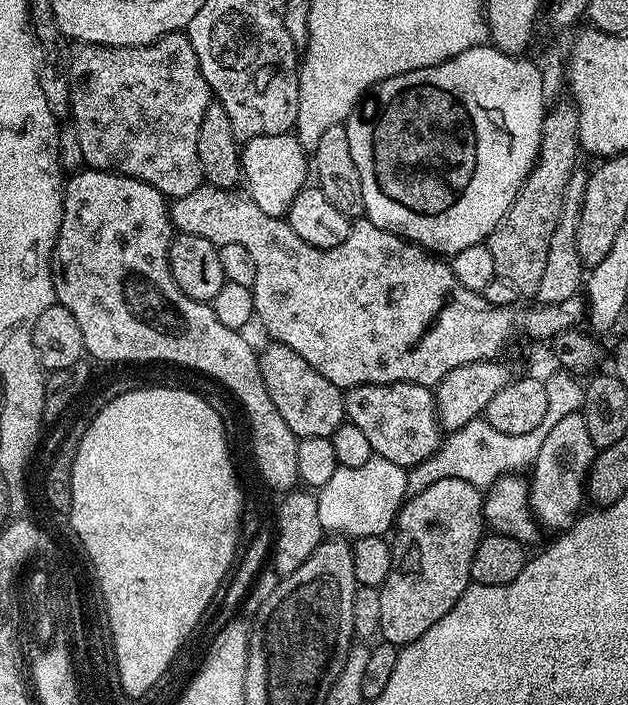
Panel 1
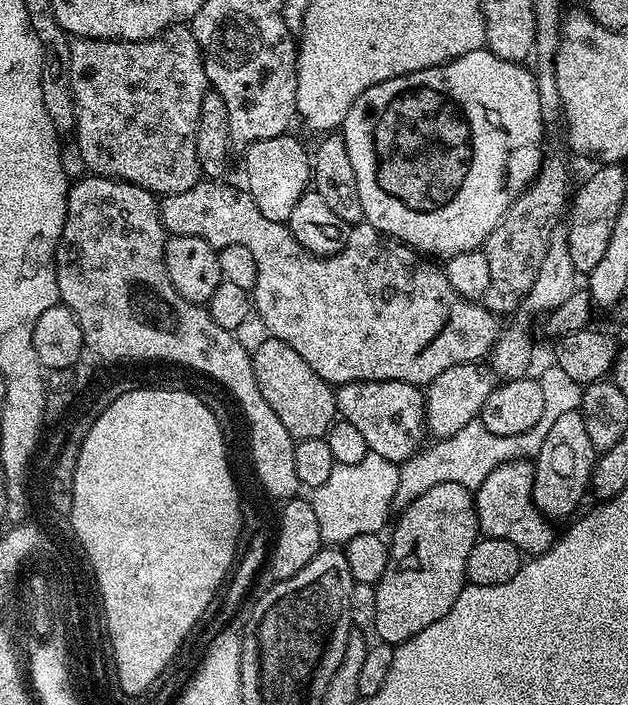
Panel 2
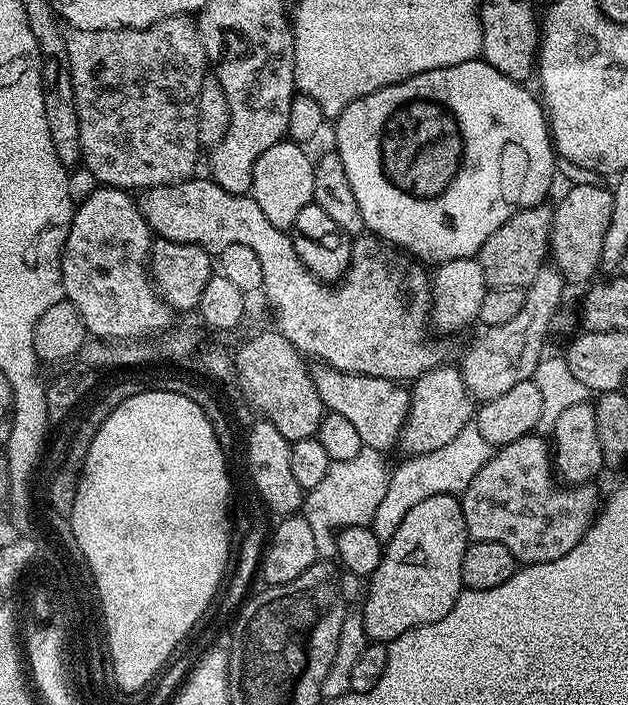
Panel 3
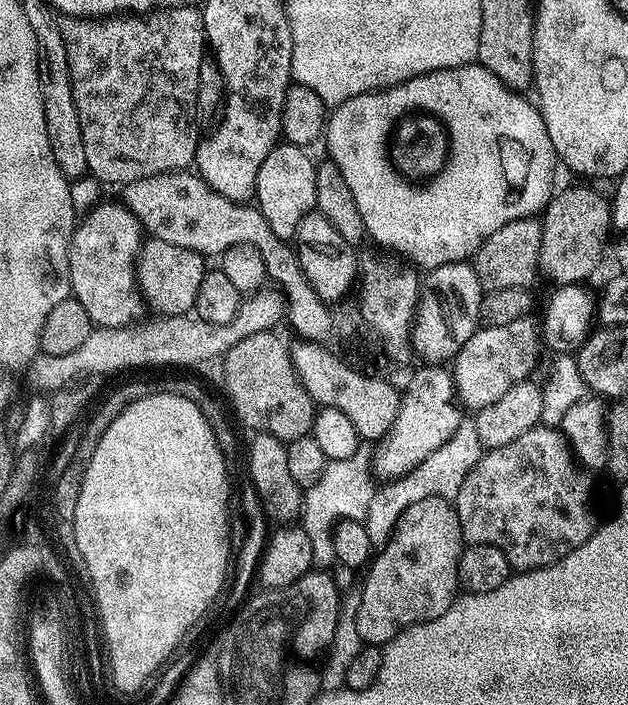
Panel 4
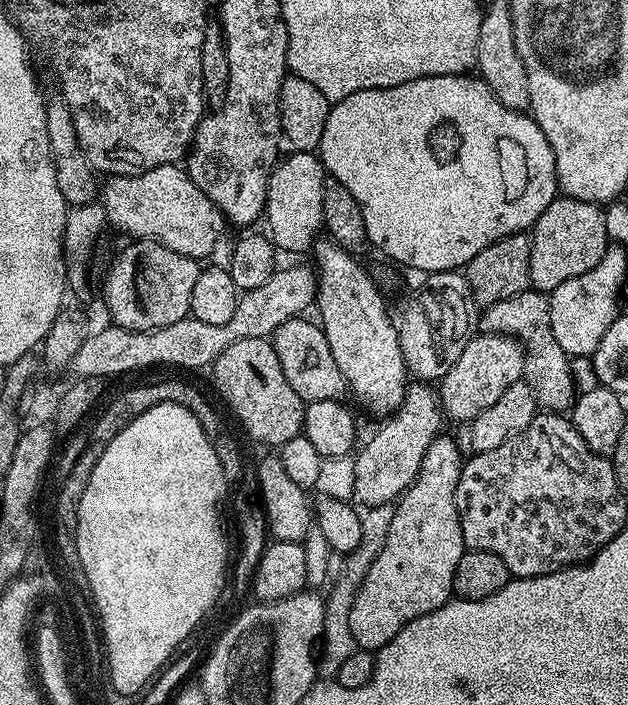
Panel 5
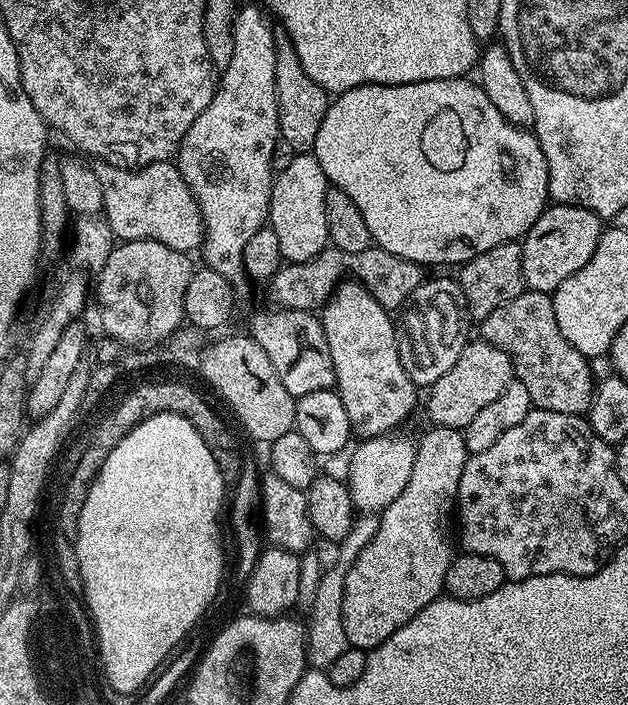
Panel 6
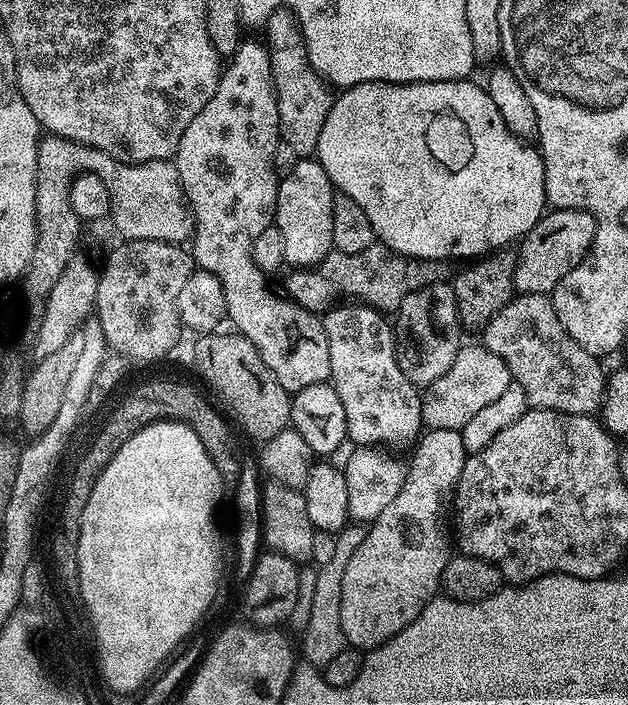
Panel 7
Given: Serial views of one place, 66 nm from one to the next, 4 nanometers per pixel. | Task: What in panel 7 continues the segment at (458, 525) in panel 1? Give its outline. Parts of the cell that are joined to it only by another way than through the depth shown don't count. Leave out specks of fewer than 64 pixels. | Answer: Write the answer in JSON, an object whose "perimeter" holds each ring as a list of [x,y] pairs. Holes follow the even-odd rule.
{"perimeter":[[[430,428],[416,441],[410,455],[412,455],[412,465],[410,463],[407,465],[402,490],[398,490],[394,502],[390,502],[390,506],[386,506],[386,510],[382,510],[382,514],[378,514],[378,518],[367,525],[362,538],[362,546],[358,546],[358,550],[354,550],[354,554],[350,554],[350,558],[346,562],[346,574],[342,574],[342,634],[351,647],[361,650],[371,650],[382,646],[390,638],[394,638],[394,634],[406,630],[406,626],[410,626],[410,622],[414,622],[414,618],[418,618],[418,614],[422,614],[424,607],[441,591],[442,570],[446,570],[446,562],[450,555],[450,549],[448,549],[448,544],[450,548],[450,516],[449,513],[448,516],[444,513],[444,507],[447,504],[449,507],[453,503],[456,495],[456,484],[459,482],[464,469],[464,461],[468,459],[470,453],[462,446],[460,430],[434,430]]]}

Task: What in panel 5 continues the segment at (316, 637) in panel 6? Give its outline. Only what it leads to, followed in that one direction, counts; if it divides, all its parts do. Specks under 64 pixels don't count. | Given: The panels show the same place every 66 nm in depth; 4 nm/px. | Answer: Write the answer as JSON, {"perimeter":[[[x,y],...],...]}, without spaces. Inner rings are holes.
{"perimeter":[[[391,503],[379,504],[373,508],[364,508],[360,512],[360,521],[362,522],[362,542],[352,552],[345,555],[345,569],[337,581],[330,584],[324,596],[324,620],[323,634],[317,659],[317,675],[324,680],[336,677],[338,666],[350,658],[350,654],[357,652],[357,646],[354,642],[354,634],[350,634],[350,606],[354,606],[354,598],[366,578],[366,570],[374,564],[374,558],[382,550],[386,542],[386,534],[390,534],[390,522],[394,518],[394,507]]]}

